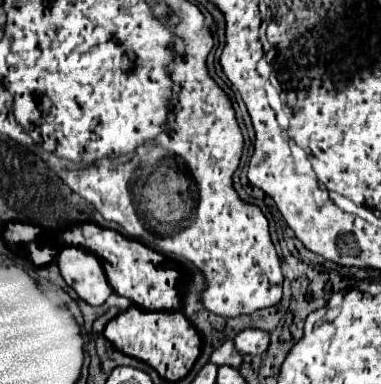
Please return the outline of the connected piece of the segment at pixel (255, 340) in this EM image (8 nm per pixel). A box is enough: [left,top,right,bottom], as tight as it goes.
[234,329,268,355]

